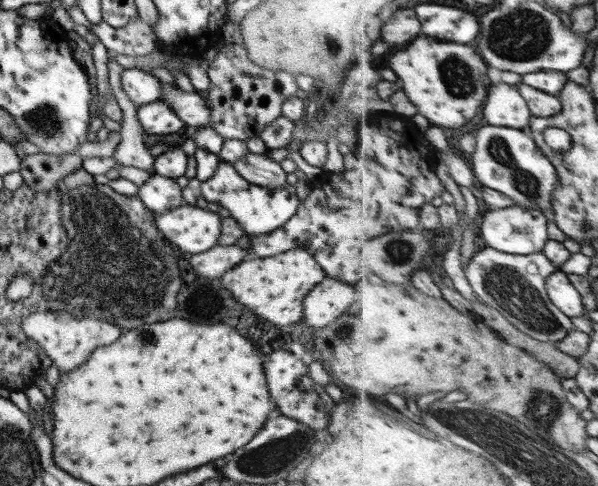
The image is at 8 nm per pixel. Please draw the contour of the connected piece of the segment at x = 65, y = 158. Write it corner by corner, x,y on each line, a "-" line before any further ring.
71,152
54,156
44,153
28,154
20,162
18,172
23,184
35,192
50,191
66,174
74,172
82,165
82,156

